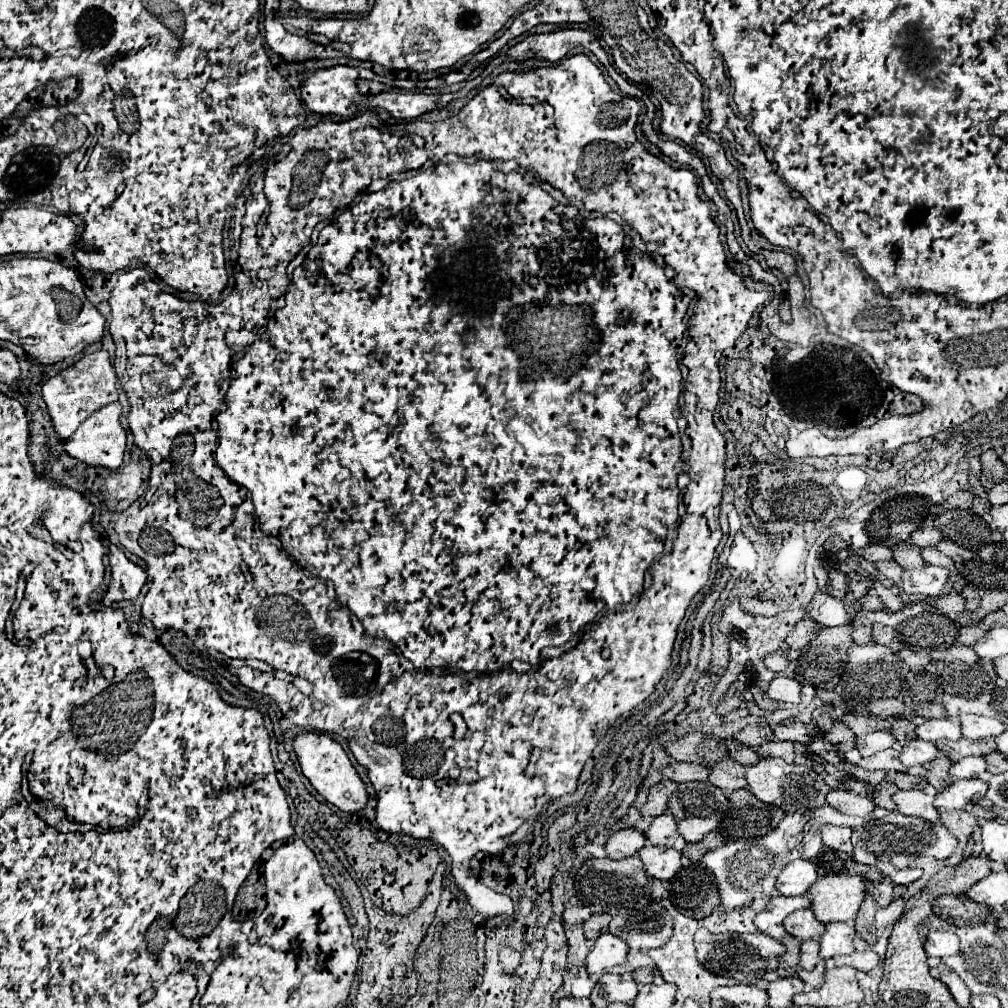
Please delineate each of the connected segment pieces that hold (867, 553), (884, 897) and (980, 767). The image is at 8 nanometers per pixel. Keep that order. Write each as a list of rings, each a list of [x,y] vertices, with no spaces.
[[[868,544],[862,548],[862,558],[868,562],[880,562],[880,560],[892,560],[892,550],[884,544]]]
[[[868,882],[866,892],[876,900],[878,906],[888,906],[892,902],[892,890],[894,886],[890,882]]]
[[[974,756],[974,758],[962,758],[958,762],[952,764],[950,768],[950,776],[952,778],[976,778],[978,774],[982,774],[986,770],[986,762],[984,758],[980,756]]]

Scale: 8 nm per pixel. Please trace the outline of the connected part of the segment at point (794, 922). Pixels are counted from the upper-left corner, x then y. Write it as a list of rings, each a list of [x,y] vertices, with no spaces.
[[[802,908],[802,910],[792,912],[792,914],[782,922],[782,926],[786,928],[786,932],[790,932],[792,936],[796,936],[796,938],[800,938],[800,940],[808,940],[808,938],[818,940],[818,936],[824,934],[824,924],[820,924],[820,922],[812,916],[812,910],[810,910],[810,908]]]

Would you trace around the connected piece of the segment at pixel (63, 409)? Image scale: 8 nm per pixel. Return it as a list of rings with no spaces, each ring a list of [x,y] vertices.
[[[106,350],[86,352],[82,360],[78,360],[68,370],[56,374],[46,382],[44,402],[48,408],[48,414],[52,418],[52,426],[60,440],[68,440],[74,430],[96,410],[100,410],[106,404],[112,404],[118,400],[118,388],[116,388],[116,372],[108,358]]]

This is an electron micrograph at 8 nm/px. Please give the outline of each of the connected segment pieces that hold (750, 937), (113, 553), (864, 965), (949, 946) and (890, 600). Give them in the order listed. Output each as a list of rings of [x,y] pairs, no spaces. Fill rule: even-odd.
[[[700,928],[694,934],[694,948],[696,948],[696,956],[698,956],[700,964],[706,970],[710,970],[712,974],[718,974],[718,976],[734,978],[744,984],[752,984],[756,978],[764,978],[764,974],[774,972],[780,962],[780,956],[784,954],[784,946],[778,940],[774,940],[762,932],[756,932],[756,934],[728,932],[728,934],[716,936],[704,928]]]
[[[110,544],[108,556],[110,556],[112,578],[102,598],[102,604],[112,606],[122,600],[134,600],[140,594],[142,586],[146,584],[146,572],[138,564],[130,562],[124,556],[124,552],[114,544]]]
[[[856,938],[854,940],[854,952],[848,956],[836,956],[834,964],[836,966],[852,966],[856,970],[868,972],[868,970],[878,966],[878,956],[872,952],[872,948],[862,938]]]
[[[934,930],[928,934],[928,940],[924,942],[924,950],[928,956],[944,958],[958,952],[958,936],[952,930]]]
[[[880,588],[880,592],[878,592],[878,596],[880,596],[880,600],[884,600],[886,604],[888,604],[888,608],[890,610],[900,610],[904,604],[902,604],[902,600],[892,592],[892,590],[886,590],[886,588]]]

